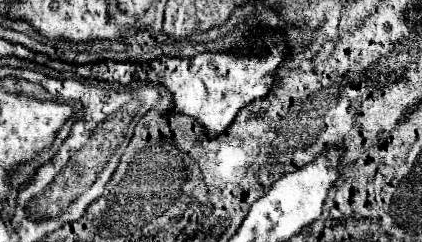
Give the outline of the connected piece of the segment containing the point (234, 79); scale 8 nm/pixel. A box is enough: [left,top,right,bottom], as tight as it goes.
[132,36,288,138]

